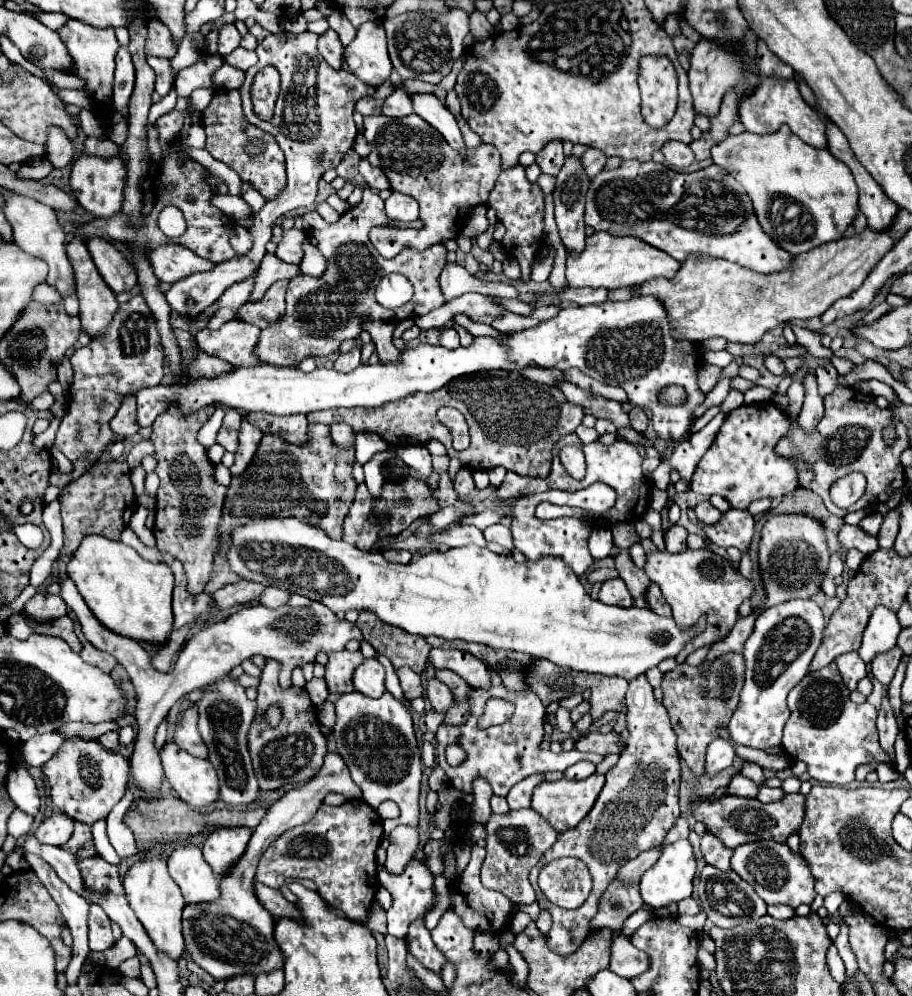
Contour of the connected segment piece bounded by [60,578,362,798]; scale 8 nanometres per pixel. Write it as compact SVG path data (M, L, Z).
M62 580L62 598L64 602L74 610L78 622L82 624L82 632L90 644L96 648L112 654L128 672L134 690L136 690L136 724L138 724L138 736L134 740L134 752L130 756L130 772L134 784L148 796L148 798L158 798L160 788L164 782L164 772L162 772L162 760L160 752L154 746L154 734L162 718L168 714L168 710L188 692L192 692L198 686L208 686L228 674L234 666L242 664L246 658L254 654L262 654L266 658L274 658L282 664L280 672L280 686L290 688L290 674L294 666L304 666L306 662L314 662L316 652L334 652L334 650L344 650L348 640L362 640L360 630L356 624L348 620L340 620L330 608L326 608L322 602L308 600L300 594L292 594L288 604L268 610L262 604L246 606L232 614L230 618L212 624L210 628L196 630L194 636L186 642L186 648L178 654L176 668L162 674L150 666L150 654L136 642L126 636L120 636L116 632L110 632L106 626L98 622L98 618L90 612L86 606L84 598L78 594L76 586L72 580Z

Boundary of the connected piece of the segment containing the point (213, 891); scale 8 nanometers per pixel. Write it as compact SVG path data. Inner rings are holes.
M182 842L168 856L168 870L180 886L186 904L200 904L218 898L218 876L210 872L202 850L196 844Z

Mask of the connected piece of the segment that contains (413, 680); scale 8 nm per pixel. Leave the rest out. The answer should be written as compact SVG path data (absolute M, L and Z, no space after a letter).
M400 668L400 670L398 670L398 678L400 678L402 690L404 690L404 694L406 694L408 700L418 698L418 696L424 694L424 686L422 686L420 674L412 672L410 668Z

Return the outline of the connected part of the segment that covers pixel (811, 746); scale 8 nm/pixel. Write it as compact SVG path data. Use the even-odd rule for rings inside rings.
M834 662L818 672L806 674L796 686L796 692L800 696L792 696L792 692L788 694L788 708L792 716L784 726L782 748L794 760L806 762L810 778L844 786L854 780L854 770L860 764L866 764L868 760L886 762L886 754L878 744L876 708L868 702L854 704L850 700L850 690Z

